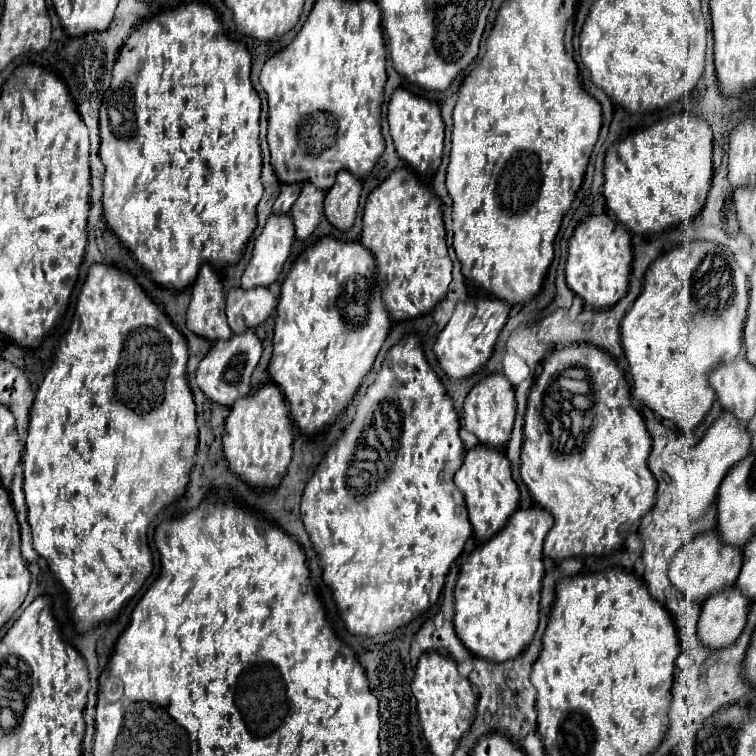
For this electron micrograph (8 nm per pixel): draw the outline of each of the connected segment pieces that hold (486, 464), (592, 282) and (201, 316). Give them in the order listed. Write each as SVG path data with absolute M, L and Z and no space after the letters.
M484 446L468 450L460 470L454 476L454 484L466 496L470 524L474 528L474 536L478 542L486 542L488 538L492 538L508 522L508 516L512 516L514 510L518 508L520 492L516 482L512 480L508 458L500 450Z
M610 214L590 216L578 224L568 244L566 260L566 284L576 296L580 296L592 308L610 308L616 304L628 288L632 246L630 232Z
M202 264L196 282L192 284L192 300L188 306L188 328L208 340L228 340L232 330L224 316L224 290L216 270Z

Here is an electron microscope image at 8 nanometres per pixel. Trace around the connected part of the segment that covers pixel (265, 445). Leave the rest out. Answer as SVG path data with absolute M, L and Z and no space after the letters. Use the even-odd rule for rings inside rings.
M274 382L262 384L252 396L236 400L226 418L222 442L230 470L236 472L244 482L258 488L276 488L280 484L288 472L292 456L292 420L288 404Z

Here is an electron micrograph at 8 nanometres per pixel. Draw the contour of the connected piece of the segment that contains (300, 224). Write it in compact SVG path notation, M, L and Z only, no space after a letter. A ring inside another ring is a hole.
M302 182L302 194L290 210L298 240L306 240L318 226L324 214L324 194L326 192L316 188L312 182Z

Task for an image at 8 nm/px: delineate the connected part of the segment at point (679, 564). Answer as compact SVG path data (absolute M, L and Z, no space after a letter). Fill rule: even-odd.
M716 530L698 534L694 540L686 542L676 556L670 560L668 568L668 580L692 602L704 602L710 594L732 586L736 582L736 576L740 574L740 564L742 564L742 554L738 548L726 546L720 542Z

